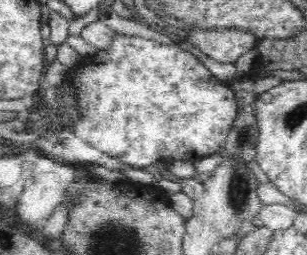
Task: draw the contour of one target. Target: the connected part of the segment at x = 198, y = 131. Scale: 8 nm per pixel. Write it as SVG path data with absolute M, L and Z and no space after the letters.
M115 35L106 48L99 50L94 55L83 58L65 76L68 85L74 91L75 102L78 102L79 109L79 119L75 123L71 123L69 130L77 135L77 137L84 139L89 145L95 147L95 149L100 149L103 153L108 153L111 157L118 159L127 166L143 168L159 160L173 161L185 157L187 161L191 161L191 159L195 161L195 159L213 155L213 153L217 153L217 149L221 149L221 145L224 145L225 137L227 137L238 113L238 103L236 102L233 90L227 89L223 85L224 81L211 74L211 71L205 68L193 54L179 48L179 45L164 45L163 43L158 43L151 39L143 39L143 37L139 36Z

